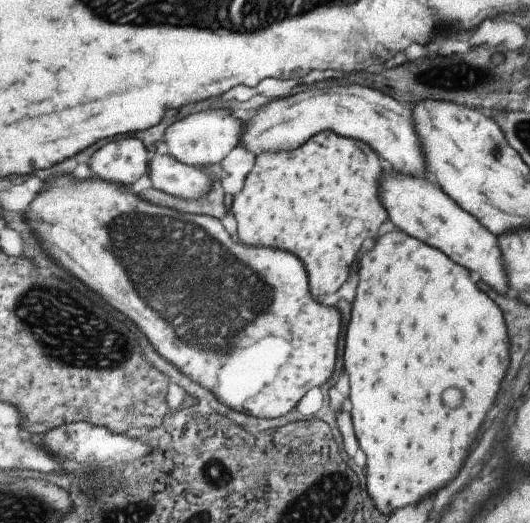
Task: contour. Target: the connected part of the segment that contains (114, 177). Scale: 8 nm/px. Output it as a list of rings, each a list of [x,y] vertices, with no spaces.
[[[122,137],[96,149],[88,167],[96,177],[127,187],[144,173],[147,174],[146,151],[138,139]]]

